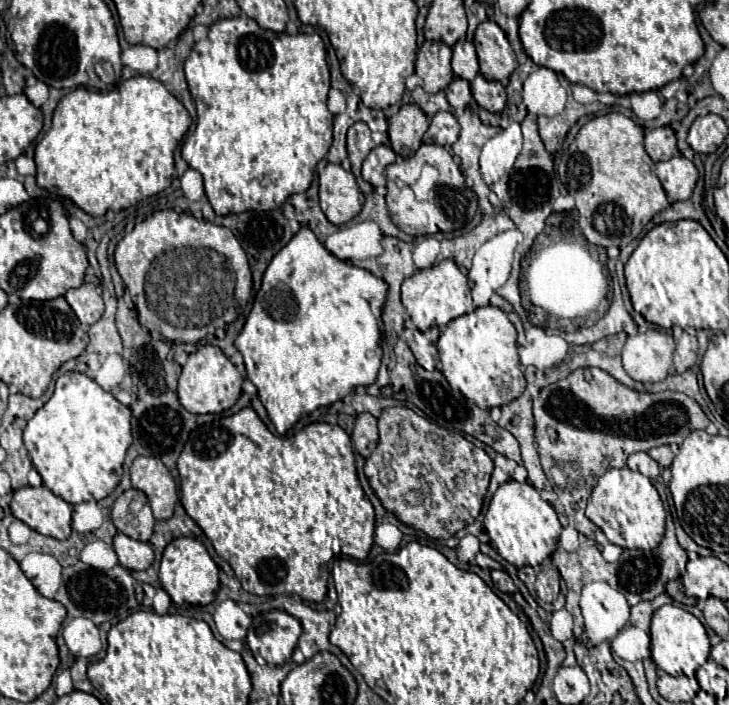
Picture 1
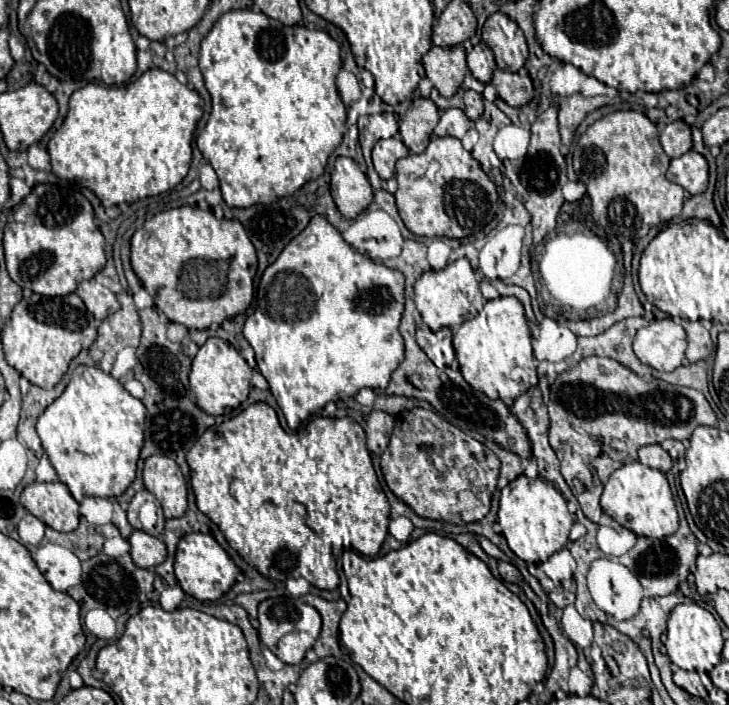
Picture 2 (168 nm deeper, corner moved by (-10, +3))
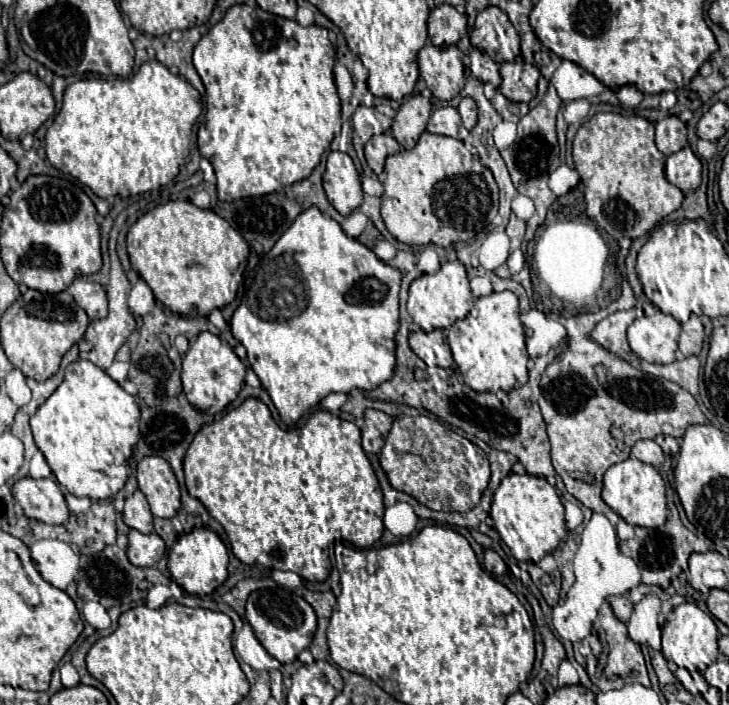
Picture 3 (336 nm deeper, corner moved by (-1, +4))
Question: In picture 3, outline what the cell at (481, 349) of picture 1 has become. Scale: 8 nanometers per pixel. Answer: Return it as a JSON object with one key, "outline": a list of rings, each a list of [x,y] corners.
{"outline":[[[491,292],[489,296],[481,296],[475,300],[475,314],[469,314],[463,320],[457,320],[449,334],[447,342],[451,346],[455,364],[469,388],[475,392],[509,392],[515,386],[521,386],[527,382],[527,362],[529,354],[525,348],[525,332],[523,324],[519,320],[519,300],[513,292]]]}

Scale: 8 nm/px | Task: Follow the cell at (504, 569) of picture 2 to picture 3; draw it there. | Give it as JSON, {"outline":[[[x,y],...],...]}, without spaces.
{"outline":[[[485,550],[485,570],[489,574],[495,574],[495,576],[501,576],[507,572],[507,566],[505,562],[501,560],[501,556],[495,552],[495,550]]]}

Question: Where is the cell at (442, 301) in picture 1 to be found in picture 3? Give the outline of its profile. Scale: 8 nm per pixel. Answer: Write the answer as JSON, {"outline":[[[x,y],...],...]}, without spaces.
{"outline":[[[459,260],[445,262],[439,272],[435,274],[421,274],[417,280],[409,286],[409,300],[407,300],[407,312],[411,314],[413,322],[421,326],[425,332],[431,332],[435,328],[447,330],[453,326],[455,320],[465,318],[473,308],[473,294],[469,288],[469,278],[465,272],[465,266]]]}

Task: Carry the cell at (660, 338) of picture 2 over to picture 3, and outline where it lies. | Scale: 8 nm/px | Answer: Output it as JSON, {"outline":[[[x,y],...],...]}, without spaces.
{"outline":[[[663,312],[645,314],[627,328],[631,350],[645,362],[671,364],[677,352],[681,324]]]}

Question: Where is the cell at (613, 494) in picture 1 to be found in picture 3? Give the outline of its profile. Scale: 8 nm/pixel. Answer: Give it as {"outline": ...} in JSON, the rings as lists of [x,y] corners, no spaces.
{"outline":[[[627,458],[619,464],[613,464],[605,472],[601,498],[613,512],[617,512],[631,526],[659,528],[667,520],[666,486],[653,466],[643,464],[639,460]]]}

